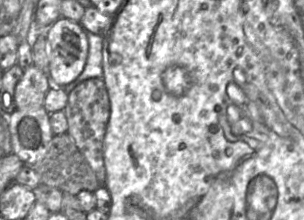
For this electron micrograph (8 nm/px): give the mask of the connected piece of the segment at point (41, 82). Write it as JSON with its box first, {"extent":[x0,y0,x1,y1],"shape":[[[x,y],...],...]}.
{"extent":[16,64,51,110],"shape":[[[32,64],[24,70],[22,78],[16,85],[17,109],[29,110],[44,106],[46,94],[51,87],[48,75]]]}

